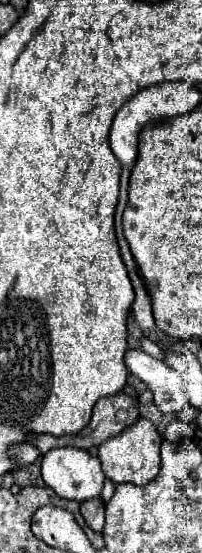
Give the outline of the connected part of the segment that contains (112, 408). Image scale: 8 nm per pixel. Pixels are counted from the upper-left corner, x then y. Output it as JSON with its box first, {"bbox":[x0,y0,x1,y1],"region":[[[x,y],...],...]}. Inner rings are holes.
{"bbox":[26,392,140,454],"region":[[[120,392],[96,402],[92,422],[80,434],[60,436],[60,438],[54,438],[50,434],[32,434],[32,438],[26,438],[26,440],[34,448],[38,448],[38,452],[42,454],[48,452],[52,446],[76,446],[76,448],[88,450],[92,446],[100,446],[104,440],[112,436],[118,436],[118,432],[134,424],[138,416],[140,416],[138,400]]]}

